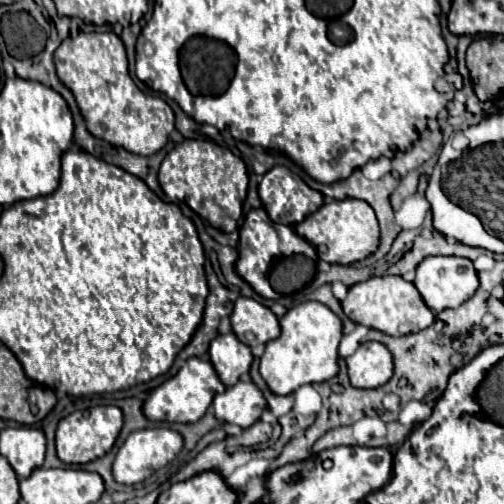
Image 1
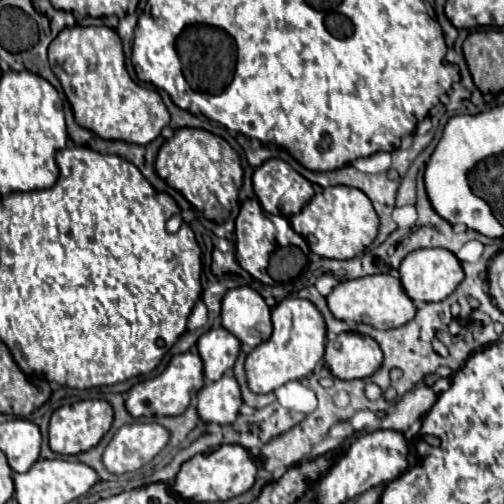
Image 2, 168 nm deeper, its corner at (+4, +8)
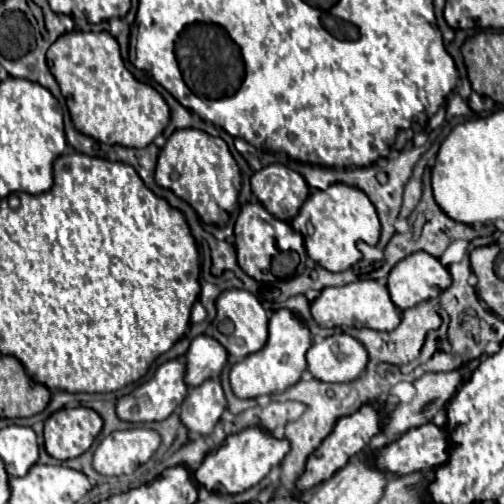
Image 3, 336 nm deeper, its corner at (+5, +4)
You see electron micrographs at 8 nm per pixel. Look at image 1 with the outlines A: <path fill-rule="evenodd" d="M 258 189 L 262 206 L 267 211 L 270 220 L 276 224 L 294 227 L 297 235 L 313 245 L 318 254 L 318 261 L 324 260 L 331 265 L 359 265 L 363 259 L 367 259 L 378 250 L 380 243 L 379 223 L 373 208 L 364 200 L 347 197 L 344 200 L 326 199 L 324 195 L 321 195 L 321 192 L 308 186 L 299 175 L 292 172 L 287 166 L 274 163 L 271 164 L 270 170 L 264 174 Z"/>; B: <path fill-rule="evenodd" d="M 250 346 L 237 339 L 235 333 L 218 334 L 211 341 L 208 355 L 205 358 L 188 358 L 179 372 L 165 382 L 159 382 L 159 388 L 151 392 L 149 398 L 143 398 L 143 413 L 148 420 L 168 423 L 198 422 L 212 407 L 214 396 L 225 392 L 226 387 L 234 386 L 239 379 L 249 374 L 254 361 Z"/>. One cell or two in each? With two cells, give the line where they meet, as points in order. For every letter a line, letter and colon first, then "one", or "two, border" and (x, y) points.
A: two, border (326, 199), (310, 213), (294, 227)
B: two, border (206, 357), (212, 363), (225, 387)

